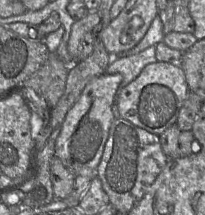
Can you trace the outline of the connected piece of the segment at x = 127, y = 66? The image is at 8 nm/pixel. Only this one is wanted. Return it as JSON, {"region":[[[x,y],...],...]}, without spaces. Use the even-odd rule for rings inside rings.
{"region":[[[154,46],[148,47],[136,54],[112,58],[112,61],[108,66],[106,73],[121,74],[123,76],[122,83],[115,96],[115,101],[112,107],[115,118],[121,118],[118,110],[118,97],[122,88],[135,80],[145,66],[155,63],[156,61],[157,60]]]}

